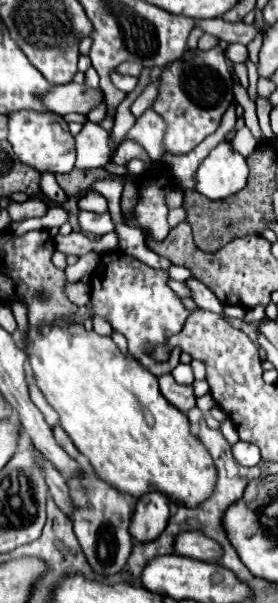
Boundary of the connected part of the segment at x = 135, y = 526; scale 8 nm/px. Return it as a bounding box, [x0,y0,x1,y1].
[130,493,170,543]

